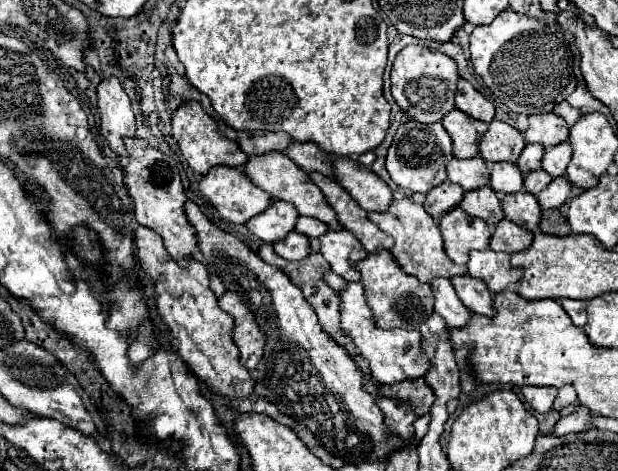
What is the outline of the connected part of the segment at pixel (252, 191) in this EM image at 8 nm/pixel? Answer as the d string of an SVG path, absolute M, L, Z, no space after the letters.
M230 166L210 168L210 172L206 176L202 176L198 186L200 186L202 196L220 212L220 216L228 222L234 222L234 224L246 224L252 216L266 210L272 200L270 194L266 194L258 186L254 186L238 168L230 168Z

